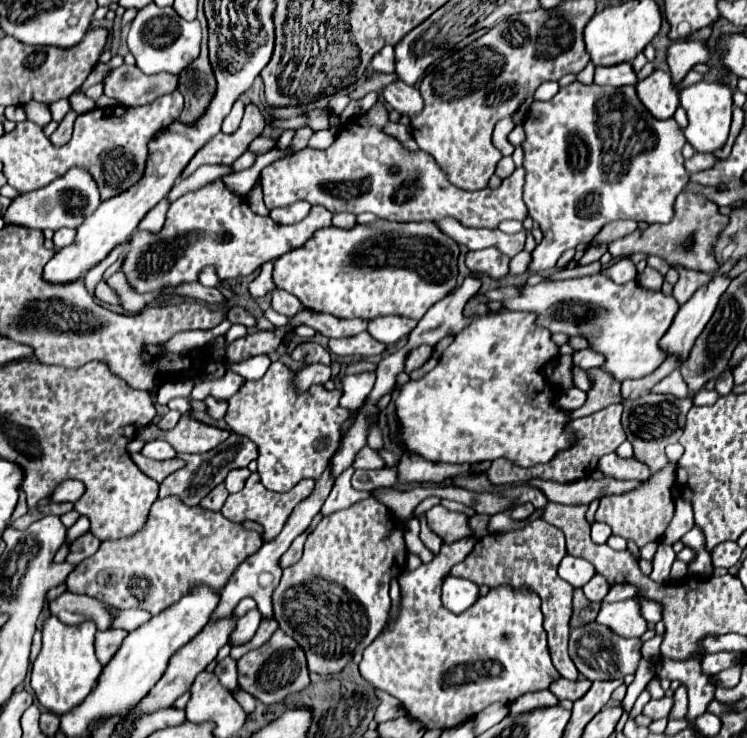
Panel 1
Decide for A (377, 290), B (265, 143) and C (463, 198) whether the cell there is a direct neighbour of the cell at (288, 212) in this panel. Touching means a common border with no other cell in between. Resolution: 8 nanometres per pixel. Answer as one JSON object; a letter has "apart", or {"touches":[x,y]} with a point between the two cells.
{"A":"apart","B":"apart","C":{"touches":[292,203]}}

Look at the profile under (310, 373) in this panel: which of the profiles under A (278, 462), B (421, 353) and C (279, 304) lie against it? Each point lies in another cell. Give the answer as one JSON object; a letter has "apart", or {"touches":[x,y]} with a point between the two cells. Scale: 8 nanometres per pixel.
{"A":{"touches":[306,388]},"B":"apart","C":"apart"}

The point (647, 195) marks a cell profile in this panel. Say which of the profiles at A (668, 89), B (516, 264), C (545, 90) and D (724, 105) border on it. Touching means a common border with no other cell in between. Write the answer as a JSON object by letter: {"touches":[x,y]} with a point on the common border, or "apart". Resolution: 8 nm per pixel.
{"A":{"touches":[647,109]},"B":{"touches":[528,263]},"C":{"touches":[550,98]},"D":{"touches":[684,136]}}

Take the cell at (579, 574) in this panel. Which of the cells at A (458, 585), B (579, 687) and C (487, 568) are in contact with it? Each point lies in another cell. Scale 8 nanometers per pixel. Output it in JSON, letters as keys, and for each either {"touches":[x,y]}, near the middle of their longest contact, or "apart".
{"A":"apart","B":"apart","C":{"touches":[561,577]}}

